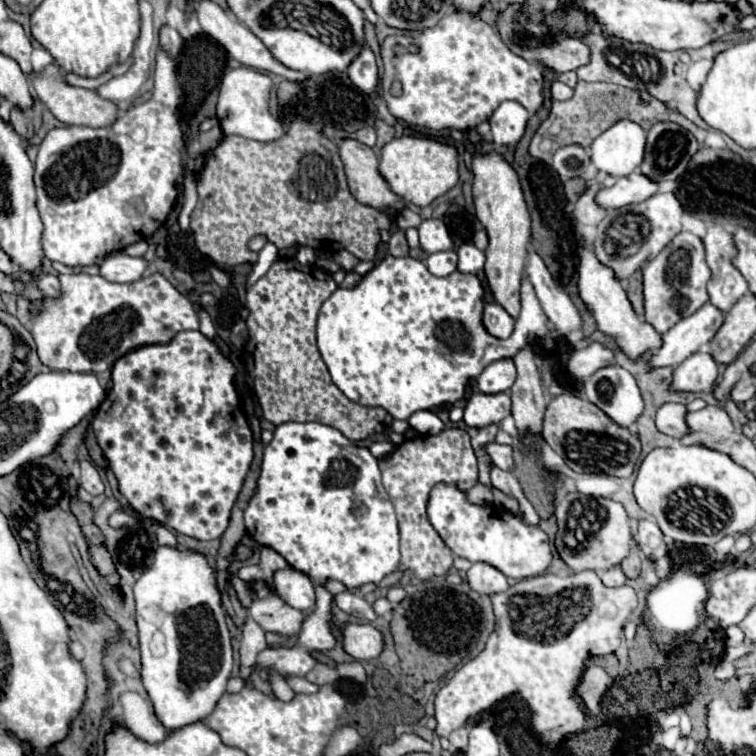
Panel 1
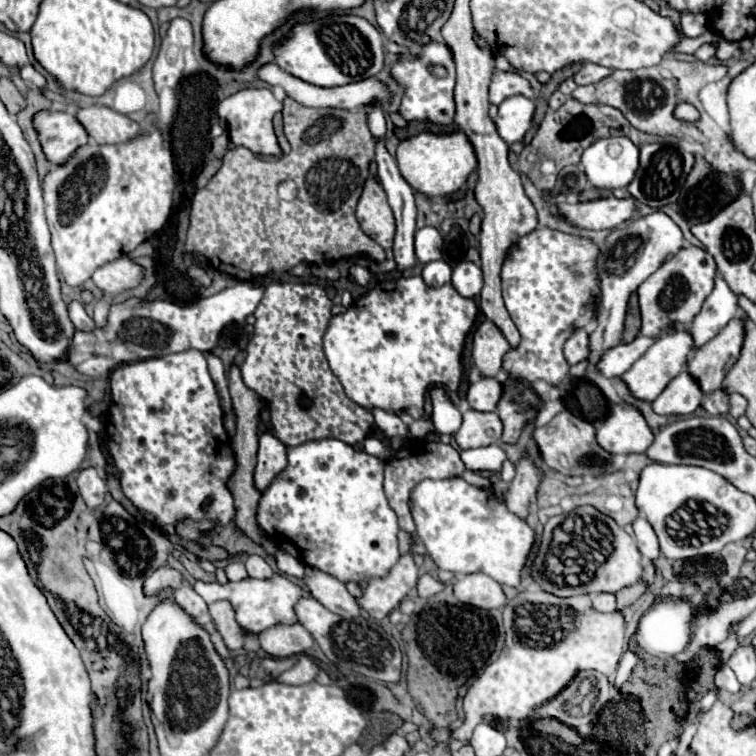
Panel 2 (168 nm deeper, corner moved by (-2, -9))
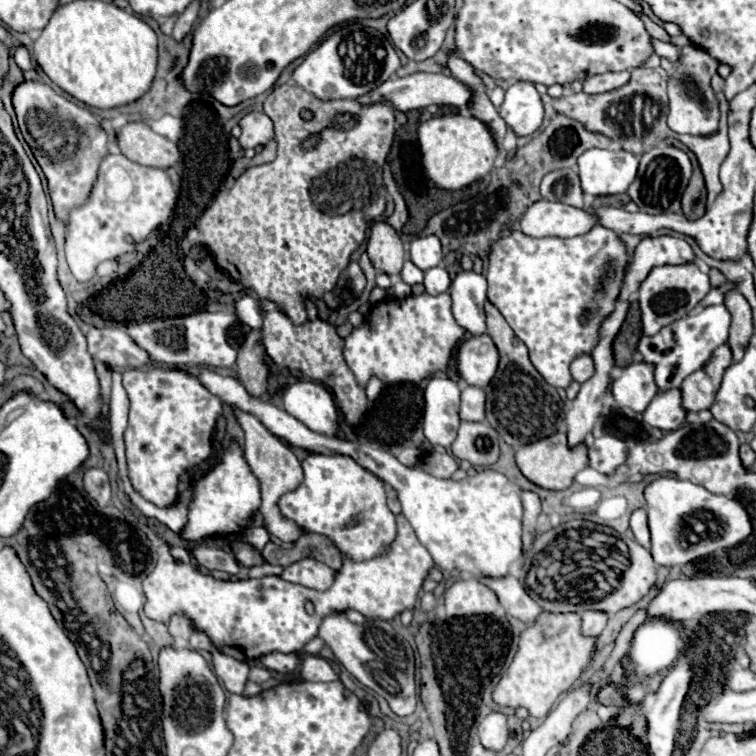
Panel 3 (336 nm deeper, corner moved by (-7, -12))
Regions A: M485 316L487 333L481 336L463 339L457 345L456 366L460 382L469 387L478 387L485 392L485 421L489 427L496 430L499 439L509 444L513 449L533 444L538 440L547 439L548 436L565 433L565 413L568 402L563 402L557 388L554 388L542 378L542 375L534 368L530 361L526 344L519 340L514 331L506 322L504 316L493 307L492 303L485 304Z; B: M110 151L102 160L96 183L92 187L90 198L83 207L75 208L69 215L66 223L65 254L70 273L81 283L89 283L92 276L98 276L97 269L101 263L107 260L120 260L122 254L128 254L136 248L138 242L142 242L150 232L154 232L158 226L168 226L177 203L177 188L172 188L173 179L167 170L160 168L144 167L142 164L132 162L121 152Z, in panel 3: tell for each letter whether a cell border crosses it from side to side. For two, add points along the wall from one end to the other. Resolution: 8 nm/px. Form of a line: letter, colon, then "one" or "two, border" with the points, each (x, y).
A: two, border (487, 333), (496, 348), (498, 360), (495, 374), (482, 388)
B: one

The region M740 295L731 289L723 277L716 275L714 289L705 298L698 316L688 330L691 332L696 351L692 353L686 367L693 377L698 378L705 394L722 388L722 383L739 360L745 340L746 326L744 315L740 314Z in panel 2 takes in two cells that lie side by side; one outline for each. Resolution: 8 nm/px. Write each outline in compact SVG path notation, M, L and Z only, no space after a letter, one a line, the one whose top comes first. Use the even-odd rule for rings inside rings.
M716 275L714 289L705 298L698 316L688 330L695 348L700 348L713 339L731 319L740 315L740 295L731 289L723 277Z
M740 314L731 319L713 339L710 339L710 341L702 345L702 347L696 348L696 351L692 353L686 370L689 370L689 373L691 373L693 377L698 378L705 394L722 388L722 383L727 373L729 373L733 365L739 360L739 356L741 356L745 333L744 315Z

